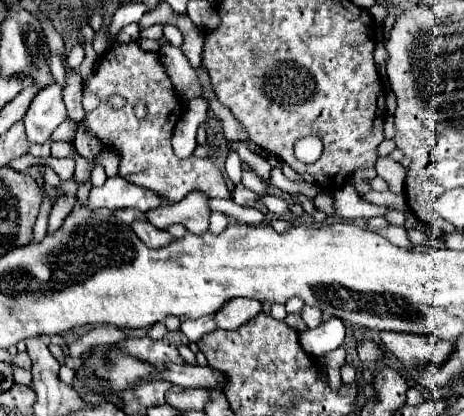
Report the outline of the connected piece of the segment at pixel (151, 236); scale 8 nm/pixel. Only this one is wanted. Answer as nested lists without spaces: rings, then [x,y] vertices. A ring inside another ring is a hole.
[[[133,221],[133,231],[137,233],[137,237],[149,247],[149,249],[161,249],[165,245],[169,245],[173,241],[173,237],[167,231],[161,231],[157,227],[153,227],[147,221]]]

